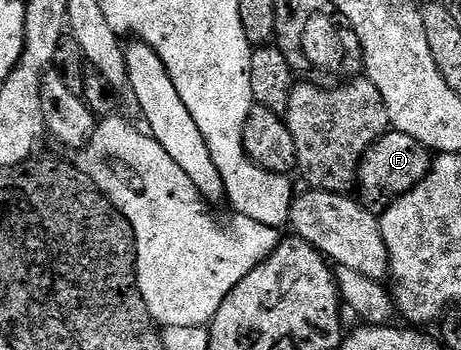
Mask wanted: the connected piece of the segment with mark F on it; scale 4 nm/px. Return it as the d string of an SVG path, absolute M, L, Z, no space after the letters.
M390 130L361 158L361 168L357 170L355 184L361 206L374 213L385 211L396 199L415 189L415 185L419 185L429 176L433 161L434 156L429 148L415 141L415 137L407 137L407 133Z

